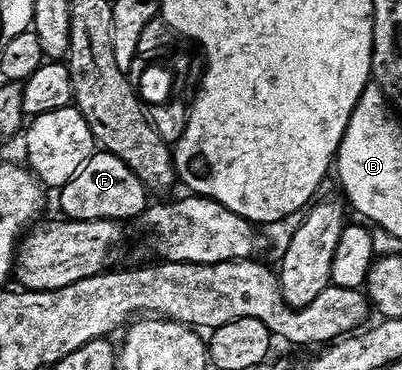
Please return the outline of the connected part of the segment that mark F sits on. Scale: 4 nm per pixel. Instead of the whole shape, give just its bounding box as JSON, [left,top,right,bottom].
[58,149,150,221]

